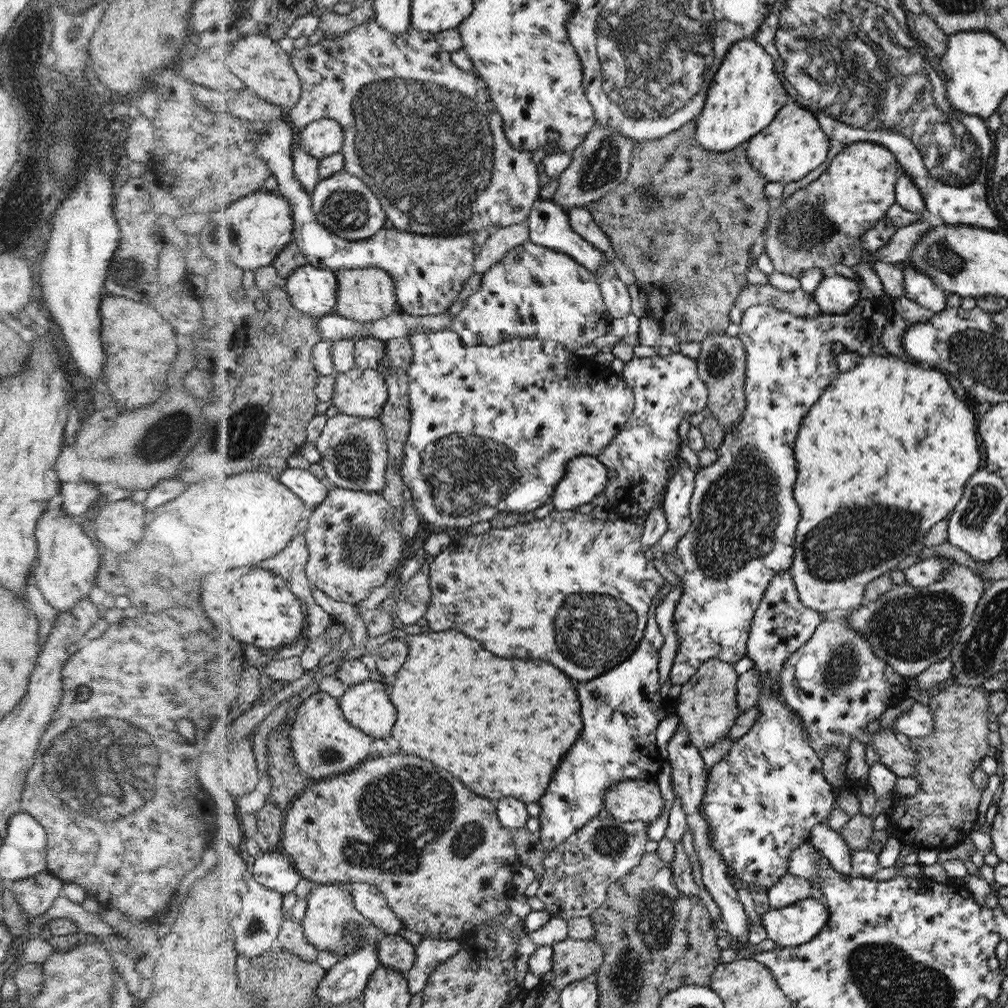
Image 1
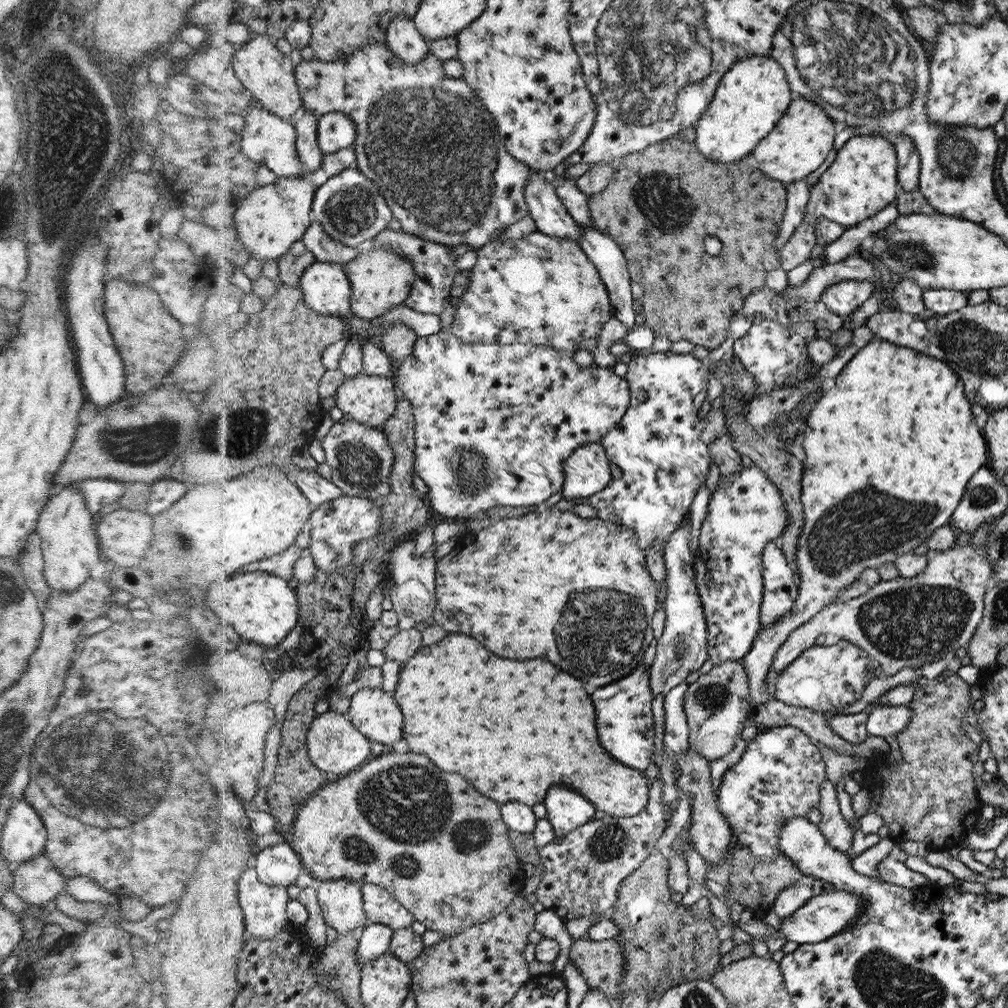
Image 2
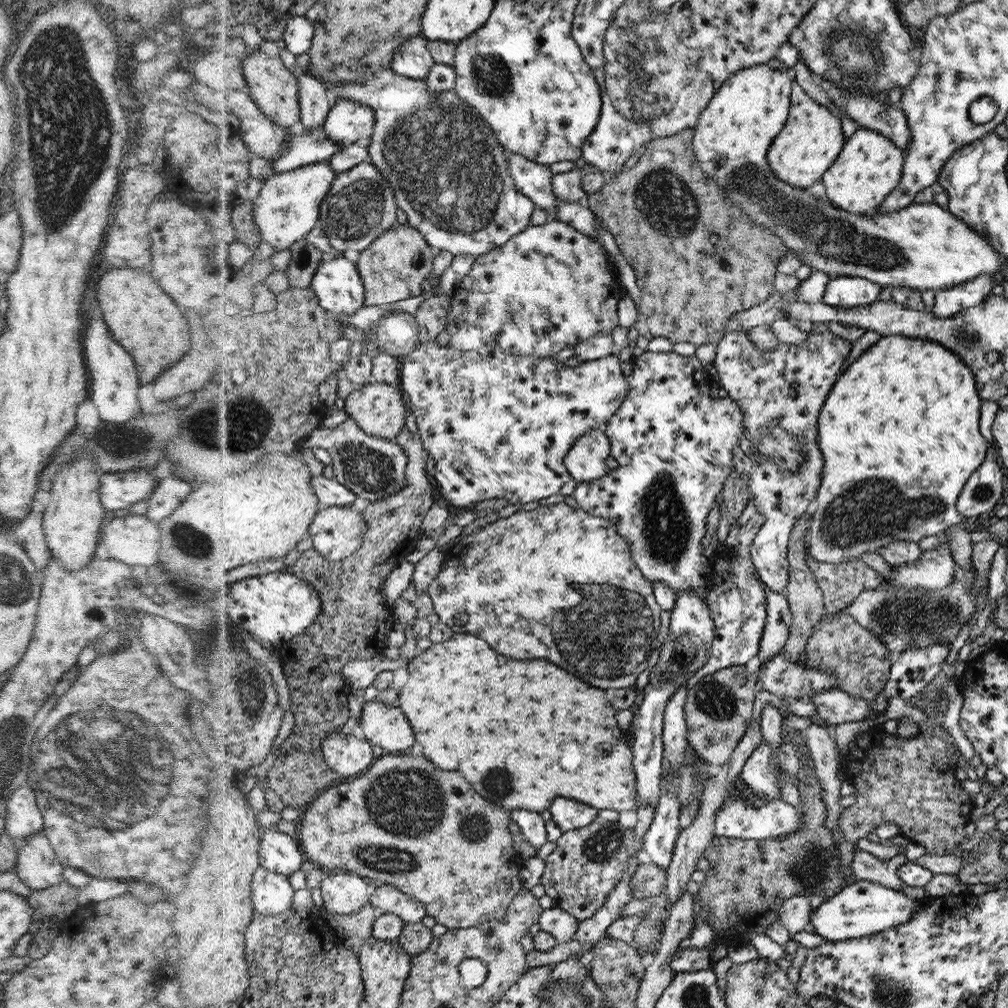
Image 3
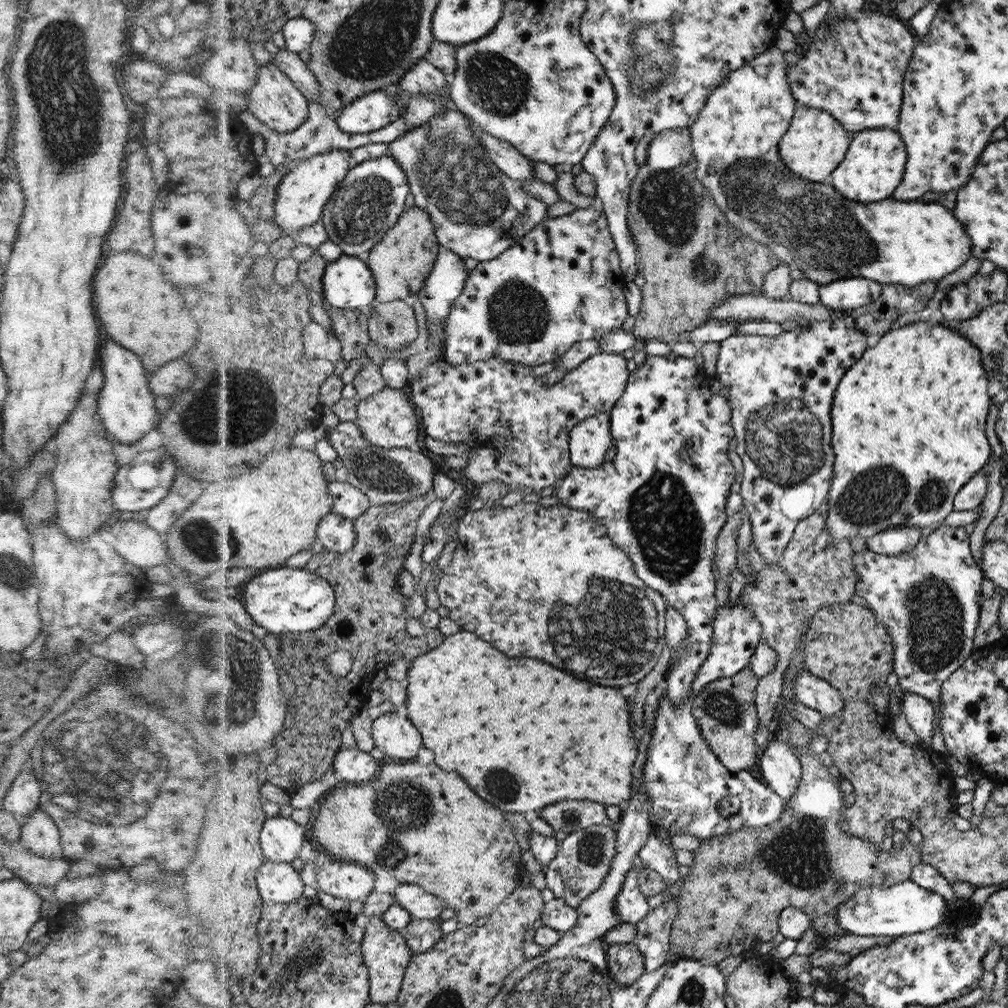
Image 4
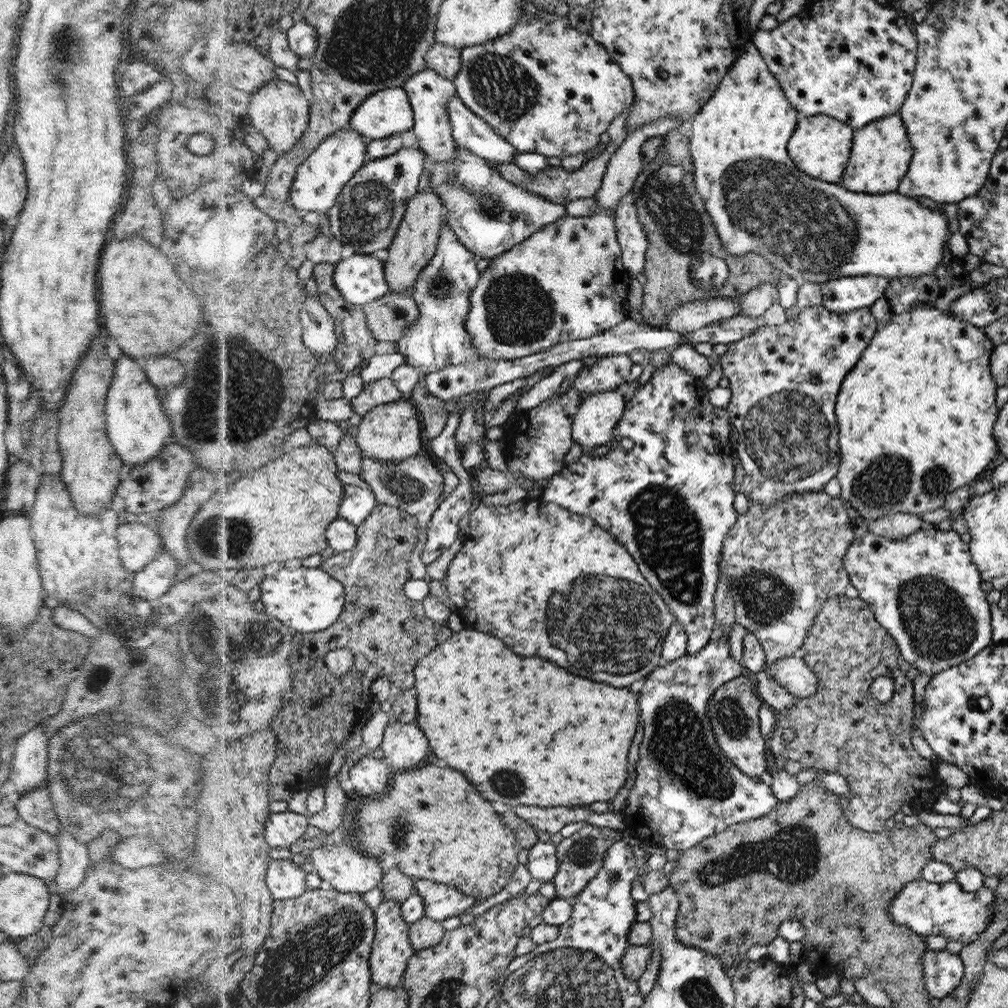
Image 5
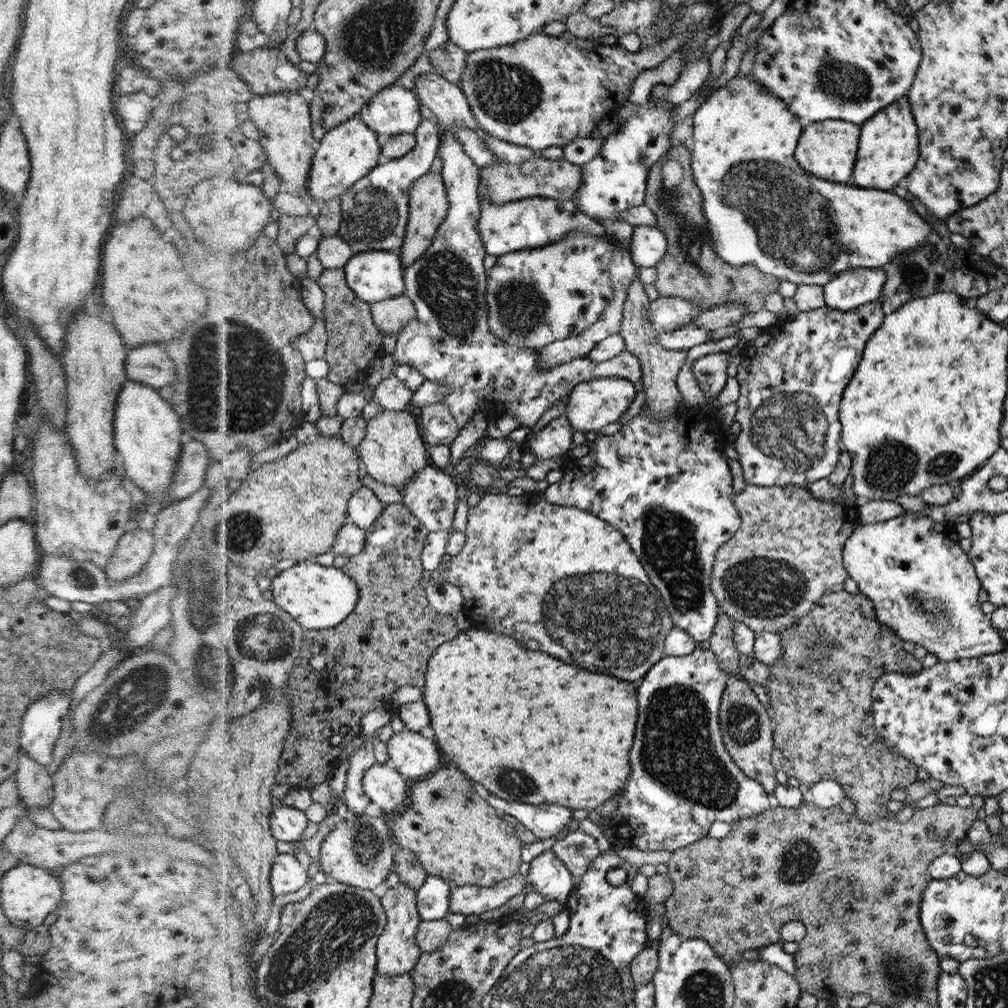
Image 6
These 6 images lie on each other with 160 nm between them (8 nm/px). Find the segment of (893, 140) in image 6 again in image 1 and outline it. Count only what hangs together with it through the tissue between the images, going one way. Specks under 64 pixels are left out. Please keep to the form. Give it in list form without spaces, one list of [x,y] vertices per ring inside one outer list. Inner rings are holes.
[[[862,141],[846,145],[816,180],[784,200],[778,210],[772,210],[770,222],[764,229],[764,252],[770,257],[774,271],[800,279],[813,268],[828,274],[832,272],[832,266],[838,263],[851,268],[860,265],[868,254],[860,244],[862,235],[874,229],[896,202],[896,172],[897,157],[885,146]]]

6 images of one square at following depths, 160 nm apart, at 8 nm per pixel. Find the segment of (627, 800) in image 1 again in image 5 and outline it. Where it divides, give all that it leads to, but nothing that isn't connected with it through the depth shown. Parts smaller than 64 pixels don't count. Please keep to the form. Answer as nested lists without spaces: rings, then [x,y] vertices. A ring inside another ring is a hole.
[[[464,628],[452,635],[448,642],[438,645],[426,658],[420,660],[415,670],[417,686],[420,690],[420,726],[430,734],[432,753],[446,760],[450,768],[462,771],[477,790],[490,802],[502,802],[507,808],[520,806],[538,806],[542,808],[554,806],[582,806],[592,802],[612,800],[628,776],[628,752],[632,736],[638,728],[638,712],[636,712],[636,694],[628,688],[612,688],[606,682],[592,682],[586,678],[572,676],[564,668],[542,660],[542,658],[524,658],[514,654],[504,646],[502,640],[482,634],[482,631]]]

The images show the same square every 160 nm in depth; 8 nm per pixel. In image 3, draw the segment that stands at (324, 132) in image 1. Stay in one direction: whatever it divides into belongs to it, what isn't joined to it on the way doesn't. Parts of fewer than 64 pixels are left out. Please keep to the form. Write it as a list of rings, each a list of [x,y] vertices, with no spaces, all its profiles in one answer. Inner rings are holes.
[[[342,100],[332,107],[325,129],[334,142],[347,146],[358,142],[360,138],[373,136],[376,119],[373,106],[353,100]]]

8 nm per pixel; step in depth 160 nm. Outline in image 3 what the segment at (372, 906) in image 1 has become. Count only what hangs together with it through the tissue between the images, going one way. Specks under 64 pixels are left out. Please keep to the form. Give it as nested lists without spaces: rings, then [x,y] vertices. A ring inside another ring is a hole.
[[[393,884],[380,886],[371,897],[371,903],[382,914],[396,914],[407,923],[419,923],[428,916],[425,902],[406,894]]]

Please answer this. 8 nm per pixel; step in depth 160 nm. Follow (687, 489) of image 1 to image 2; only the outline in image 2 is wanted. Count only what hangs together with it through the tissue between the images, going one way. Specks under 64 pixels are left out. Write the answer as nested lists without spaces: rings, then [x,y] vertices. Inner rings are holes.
[[[690,517],[667,538],[663,559],[665,560],[665,584],[667,585],[665,599],[665,627],[662,636],[657,640],[657,651],[650,670],[650,686],[654,696],[666,696],[672,688],[686,683],[686,678],[692,671],[703,671],[709,664],[708,631],[703,615],[702,603],[696,583],[694,582],[695,555],[688,549],[692,532]]]

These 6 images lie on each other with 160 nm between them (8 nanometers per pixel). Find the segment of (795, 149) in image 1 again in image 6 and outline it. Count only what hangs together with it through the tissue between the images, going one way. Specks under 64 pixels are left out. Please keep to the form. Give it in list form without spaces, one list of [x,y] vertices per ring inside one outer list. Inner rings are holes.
[[[825,120],[806,125],[806,134],[802,142],[798,142],[798,162],[806,166],[806,170],[830,182],[849,184],[852,170],[856,168],[857,154],[860,152],[860,125],[839,120]]]

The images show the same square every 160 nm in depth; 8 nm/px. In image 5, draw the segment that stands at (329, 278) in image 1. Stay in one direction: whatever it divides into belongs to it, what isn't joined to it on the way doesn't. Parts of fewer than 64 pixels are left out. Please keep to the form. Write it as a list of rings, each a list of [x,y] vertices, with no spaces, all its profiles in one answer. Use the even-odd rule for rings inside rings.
[[[357,253],[353,257],[340,262],[336,270],[336,284],[344,295],[345,300],[356,305],[370,304],[384,298],[392,292],[386,279],[386,261],[374,258],[373,254]]]

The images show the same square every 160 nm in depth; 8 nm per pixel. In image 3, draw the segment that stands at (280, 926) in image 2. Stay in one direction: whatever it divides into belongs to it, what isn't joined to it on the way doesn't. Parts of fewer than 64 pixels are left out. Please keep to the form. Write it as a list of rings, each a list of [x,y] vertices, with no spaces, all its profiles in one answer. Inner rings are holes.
[[[263,866],[257,870],[253,880],[253,899],[257,912],[272,916],[287,912],[294,906],[294,894],[296,894],[296,890],[290,884],[290,876],[287,876],[287,874],[278,874]]]

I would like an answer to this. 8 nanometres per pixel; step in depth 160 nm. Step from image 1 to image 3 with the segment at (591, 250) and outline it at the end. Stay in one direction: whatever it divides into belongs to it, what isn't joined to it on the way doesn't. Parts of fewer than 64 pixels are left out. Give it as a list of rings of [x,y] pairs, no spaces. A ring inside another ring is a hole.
[[[506,151],[510,174],[522,192],[533,199],[537,208],[544,209],[550,220],[556,220],[556,198],[552,194],[552,171],[547,165],[532,162],[520,154]]]

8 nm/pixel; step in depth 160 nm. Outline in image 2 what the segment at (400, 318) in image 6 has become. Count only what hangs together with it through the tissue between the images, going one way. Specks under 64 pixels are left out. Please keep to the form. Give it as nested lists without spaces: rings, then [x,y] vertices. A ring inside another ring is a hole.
[[[398,321],[385,330],[380,341],[392,358],[404,363],[406,357],[413,354],[420,339],[416,330],[408,324]]]

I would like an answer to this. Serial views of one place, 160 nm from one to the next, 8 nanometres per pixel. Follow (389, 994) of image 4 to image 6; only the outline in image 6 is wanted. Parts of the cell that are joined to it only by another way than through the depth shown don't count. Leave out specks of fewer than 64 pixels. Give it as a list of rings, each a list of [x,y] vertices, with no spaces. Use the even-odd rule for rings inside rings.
[[[400,882],[395,887],[388,889],[382,897],[386,912],[390,915],[390,922],[378,943],[378,970],[382,974],[401,976],[411,972],[416,968],[422,954],[424,954],[417,941],[417,934],[424,922],[421,917],[421,910],[418,908],[419,898],[417,892],[418,890],[415,888]]]

